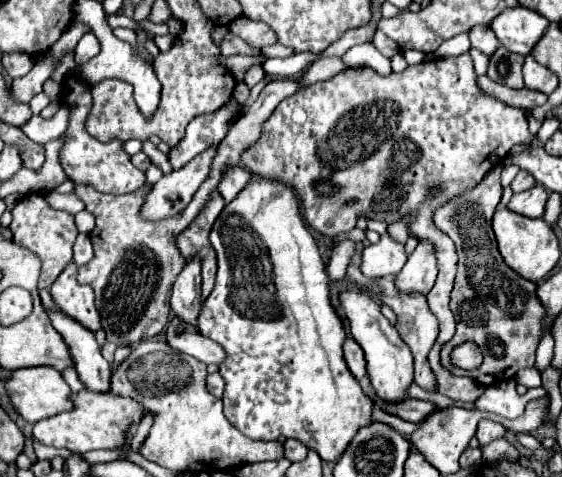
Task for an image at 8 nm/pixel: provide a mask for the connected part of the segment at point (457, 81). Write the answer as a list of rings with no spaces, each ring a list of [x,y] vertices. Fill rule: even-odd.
[[[469,52],[457,58],[437,58],[421,62],[419,66],[407,66],[401,74],[387,78],[377,76],[369,66],[347,68],[325,82],[317,82],[299,94],[285,98],[263,124],[261,138],[253,148],[243,152],[241,162],[257,176],[289,184],[301,202],[303,218],[309,228],[323,236],[335,236],[355,228],[359,216],[369,220],[381,220],[387,224],[409,218],[409,236],[417,240],[433,240],[437,244],[437,268],[439,276],[435,288],[427,294],[429,310],[439,320],[439,336],[429,352],[429,364],[437,378],[437,392],[453,400],[473,402],[483,394],[485,386],[479,386],[471,377],[453,376],[441,366],[441,346],[455,334],[455,318],[449,310],[449,294],[457,272],[457,254],[451,238],[435,228],[433,210],[457,192],[473,188],[491,168],[501,164],[511,146],[519,142],[531,142],[527,112],[503,104],[501,100],[481,92],[475,84],[475,70]],[[393,158],[399,160],[399,172],[393,168]]]

